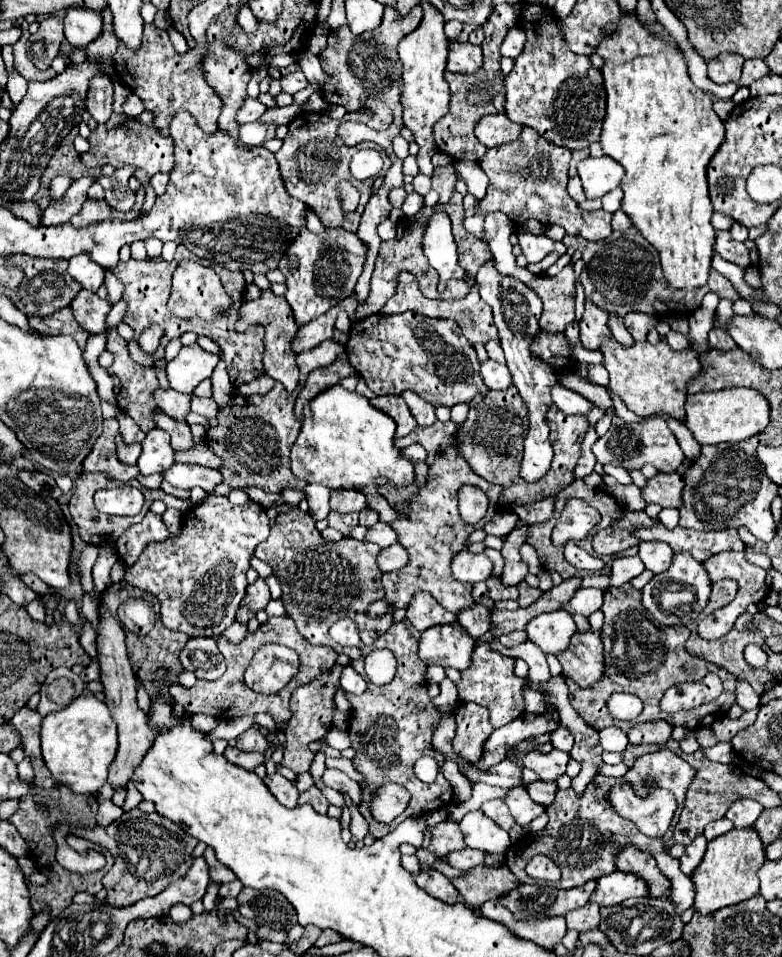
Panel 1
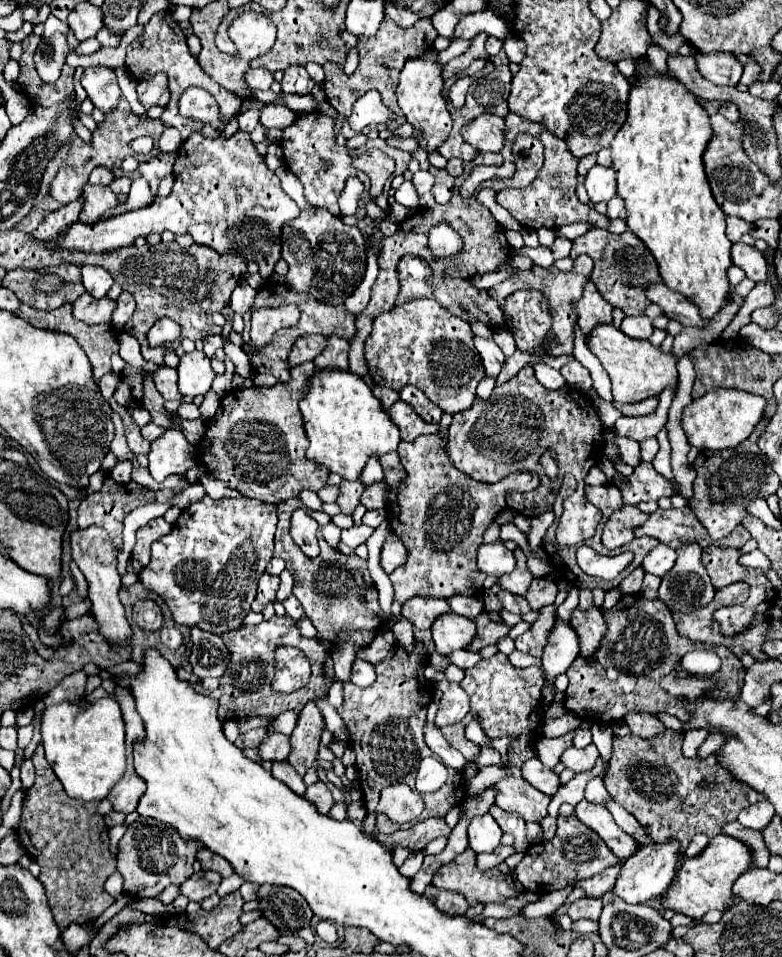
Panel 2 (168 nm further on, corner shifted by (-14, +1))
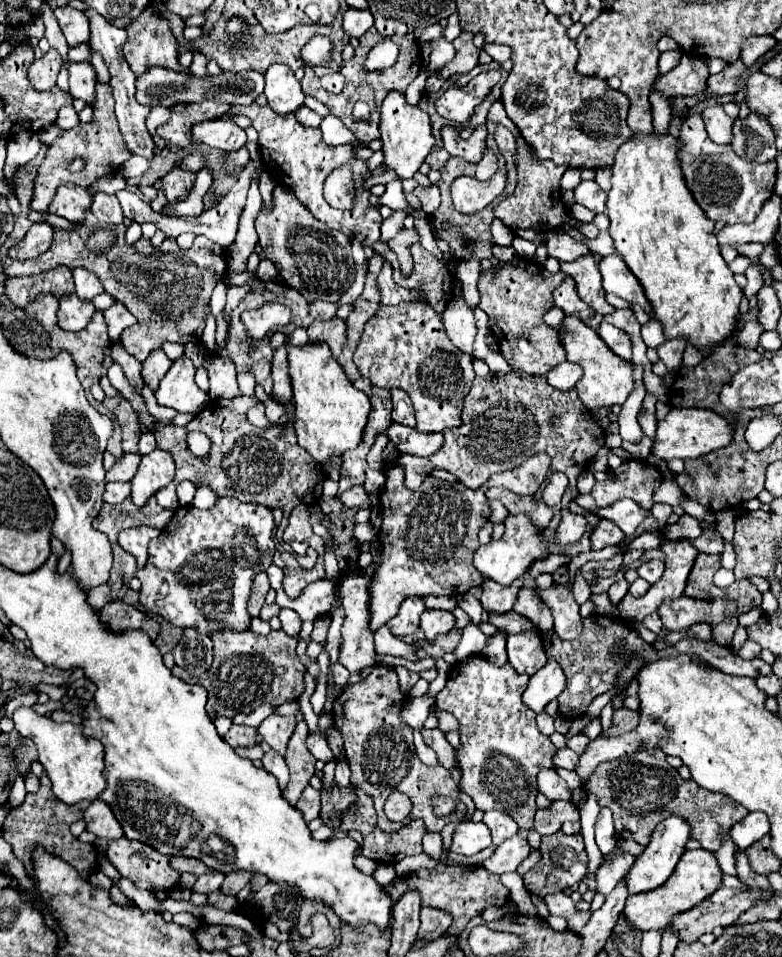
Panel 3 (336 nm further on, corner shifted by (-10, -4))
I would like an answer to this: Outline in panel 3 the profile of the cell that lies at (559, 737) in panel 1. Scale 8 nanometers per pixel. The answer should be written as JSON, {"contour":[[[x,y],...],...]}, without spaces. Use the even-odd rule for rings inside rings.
{"contour":[[[578,733],[578,735],[574,735],[570,741],[568,741],[568,747],[572,749],[572,751],[576,751],[578,755],[582,755],[584,753],[584,749],[586,749],[586,745],[588,745],[588,737],[584,735],[584,733]]]}

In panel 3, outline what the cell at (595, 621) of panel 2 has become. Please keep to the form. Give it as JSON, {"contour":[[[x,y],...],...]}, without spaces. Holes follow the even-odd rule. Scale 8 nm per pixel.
{"contour":[[[552,585],[548,589],[536,589],[542,597],[542,601],[552,609],[554,615],[554,631],[560,639],[576,639],[582,633],[582,615],[580,607],[572,597],[572,591],[568,591],[562,585]]]}

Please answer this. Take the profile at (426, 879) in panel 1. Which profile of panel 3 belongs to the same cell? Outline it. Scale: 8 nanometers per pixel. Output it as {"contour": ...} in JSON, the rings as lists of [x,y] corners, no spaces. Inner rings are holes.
{"contour":[[[422,907],[422,913],[420,913],[420,931],[418,931],[418,937],[424,937],[424,939],[438,939],[452,923],[452,917],[448,911],[444,909],[436,909],[436,907]]]}

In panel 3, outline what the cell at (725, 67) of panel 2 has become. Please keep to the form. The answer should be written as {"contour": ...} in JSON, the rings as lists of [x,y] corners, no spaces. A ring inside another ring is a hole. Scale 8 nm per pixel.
{"contour":[[[684,55],[680,59],[678,67],[674,67],[666,75],[658,75],[652,89],[660,91],[668,97],[698,95],[698,93],[704,93],[704,89],[708,85],[708,77],[710,77],[710,71],[702,57]]]}

